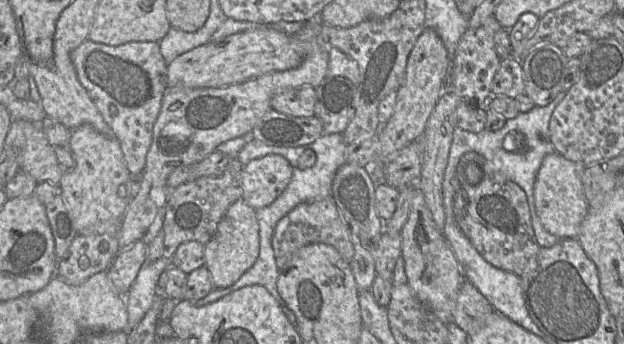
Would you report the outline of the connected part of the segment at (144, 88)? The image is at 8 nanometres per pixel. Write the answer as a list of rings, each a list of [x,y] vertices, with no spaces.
[[[87,39],[70,54],[78,79],[89,93],[98,111],[110,127],[111,135],[120,143],[127,169],[132,178],[140,178],[153,137],[154,123],[167,90],[167,63],[160,53],[159,42],[129,42],[108,46]]]

